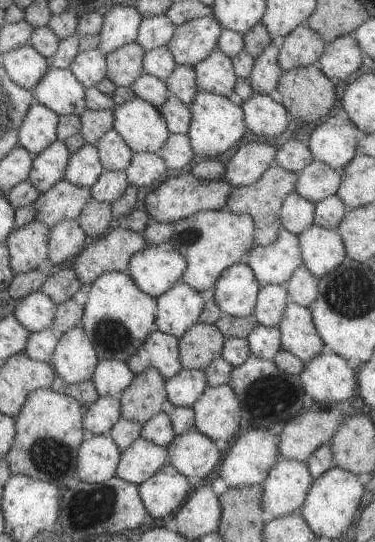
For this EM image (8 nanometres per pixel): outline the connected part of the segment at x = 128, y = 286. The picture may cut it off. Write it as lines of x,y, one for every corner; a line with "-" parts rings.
105,272
90,283
79,325
91,340
99,360
127,359
153,330
156,298
137,289
126,272

